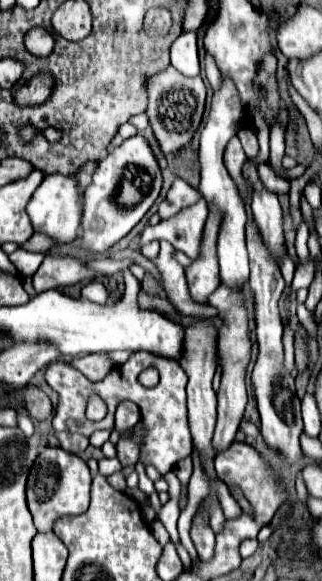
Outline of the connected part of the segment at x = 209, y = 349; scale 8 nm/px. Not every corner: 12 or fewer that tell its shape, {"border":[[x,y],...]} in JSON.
{"border":[[186,327],[188,423],[200,459],[216,457],[216,329]]}

